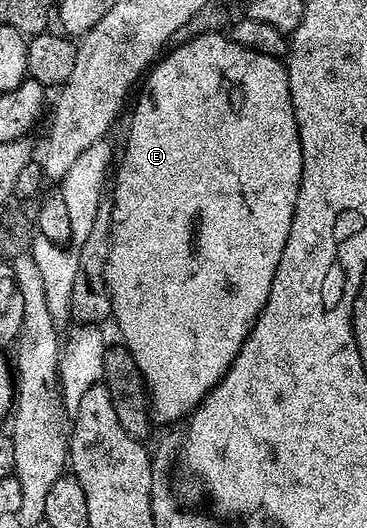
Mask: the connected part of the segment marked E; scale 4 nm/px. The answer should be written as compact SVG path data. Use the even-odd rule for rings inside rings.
M219 30L203 32L200 36L184 39L184 44L176 43L146 73L141 84L143 93L134 97L135 109L131 112L131 125L127 128L127 145L123 148L123 157L120 160L118 157L113 172L115 196L110 197L111 249L103 273L111 295L111 316L123 335L122 347L133 354L133 362L137 362L137 370L147 384L149 408L156 425L171 424L182 416L183 419L190 417L200 402L219 385L233 358L237 358L269 298L273 274L277 274L277 262L281 262L281 250L285 250L285 242L289 242L289 226L293 222L293 210L297 206L303 177L301 142L286 67L277 67L276 57L257 54L257 50L249 50L221 33Z

